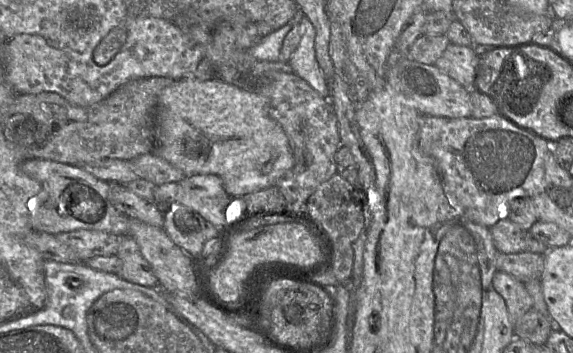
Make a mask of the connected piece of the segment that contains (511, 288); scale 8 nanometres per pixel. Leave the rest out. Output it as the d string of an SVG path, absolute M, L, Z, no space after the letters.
M502 271L494 274L492 284L504 298L510 320L515 326L516 321L533 307L533 300L525 284Z

